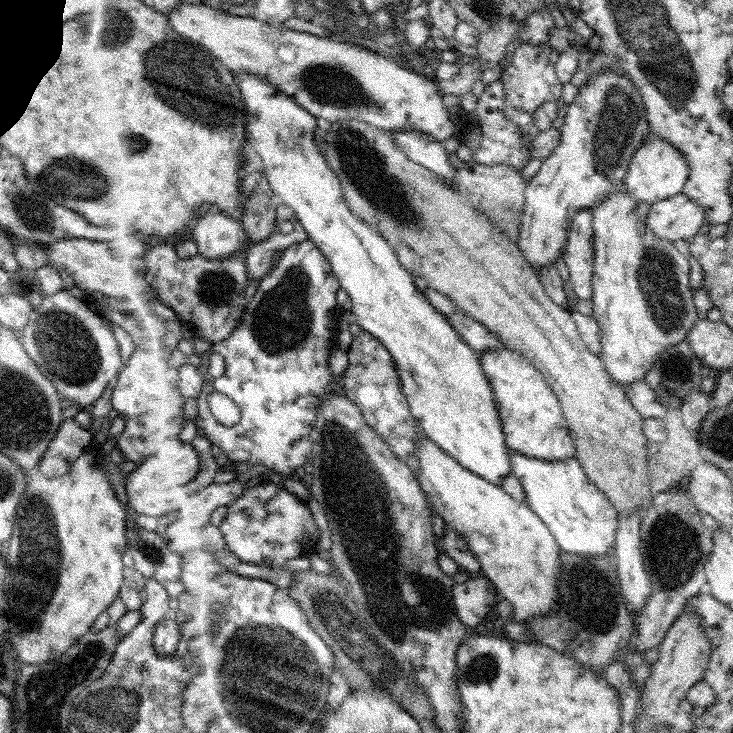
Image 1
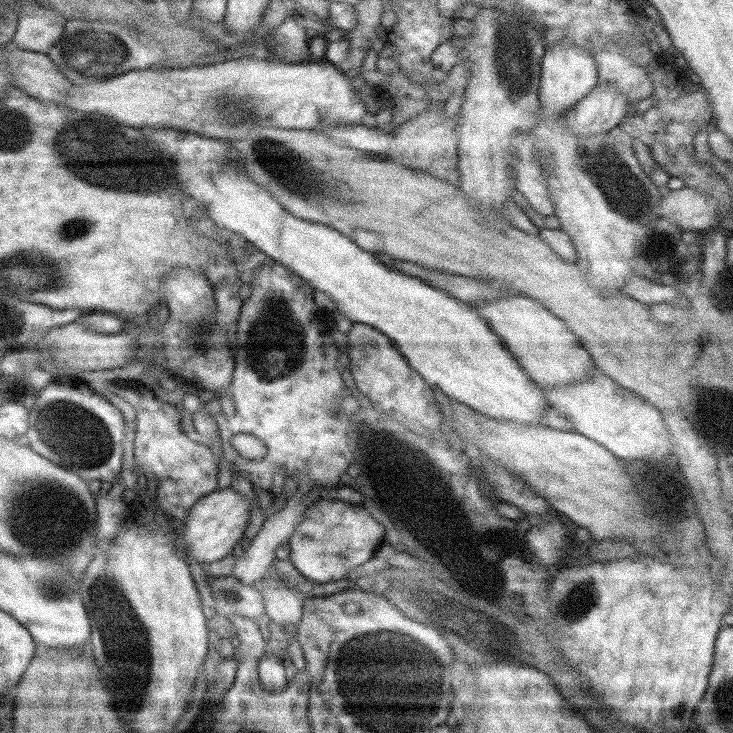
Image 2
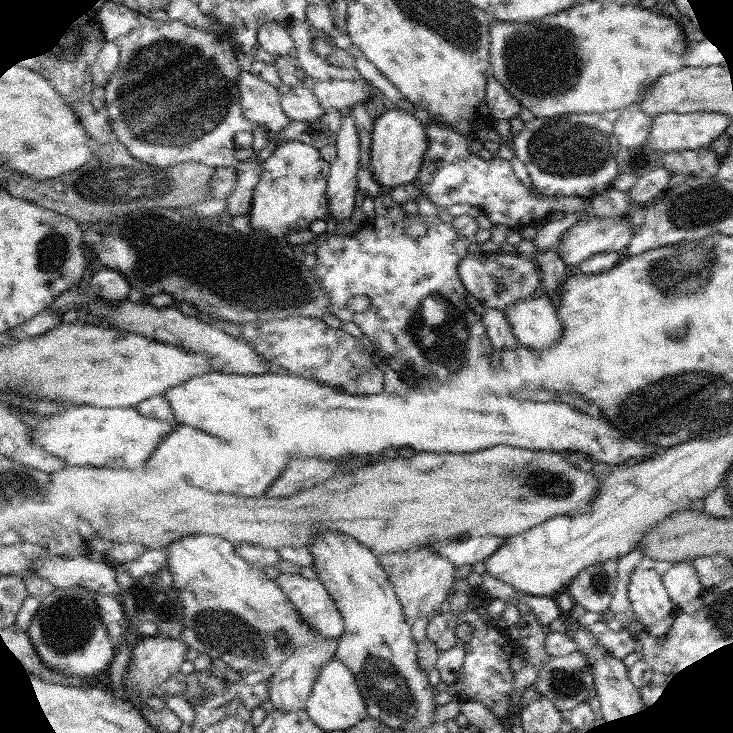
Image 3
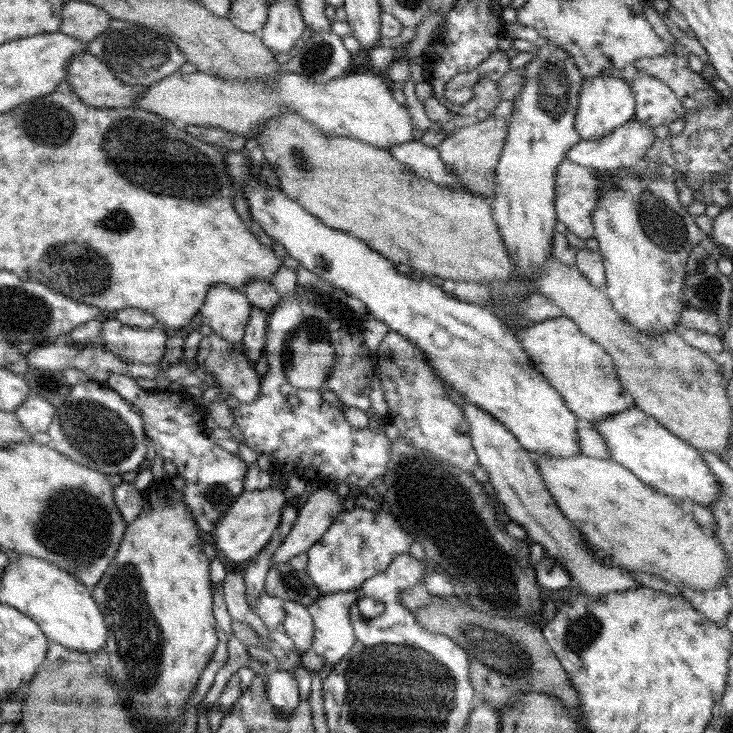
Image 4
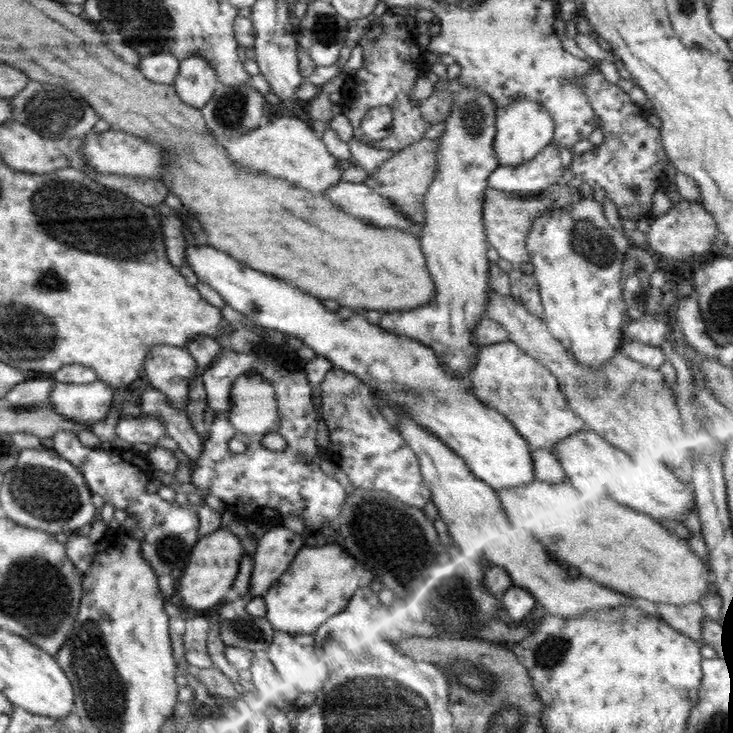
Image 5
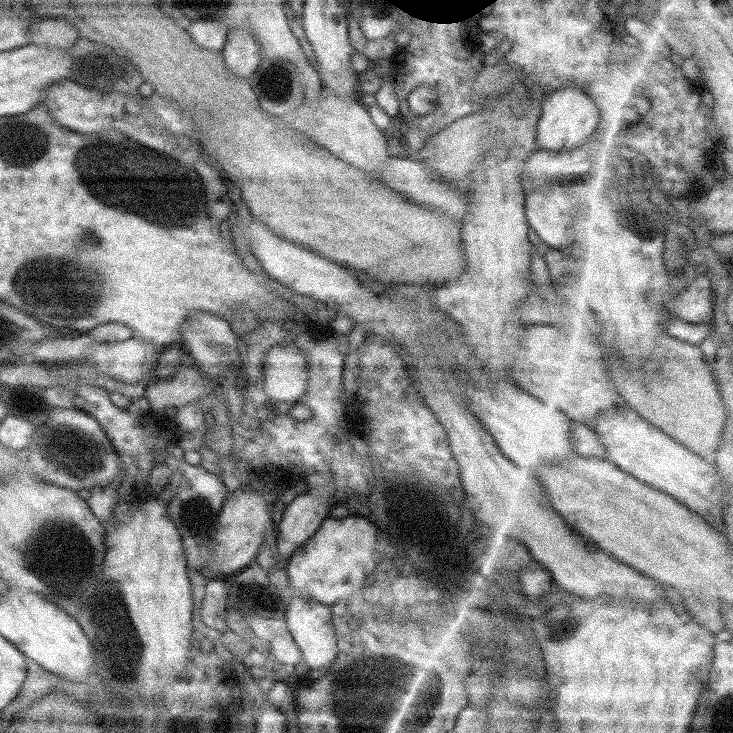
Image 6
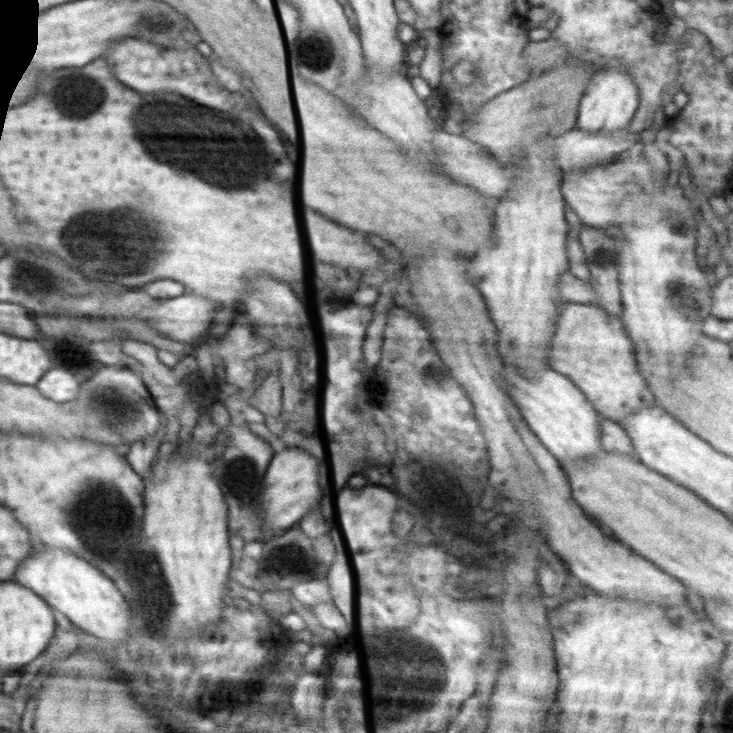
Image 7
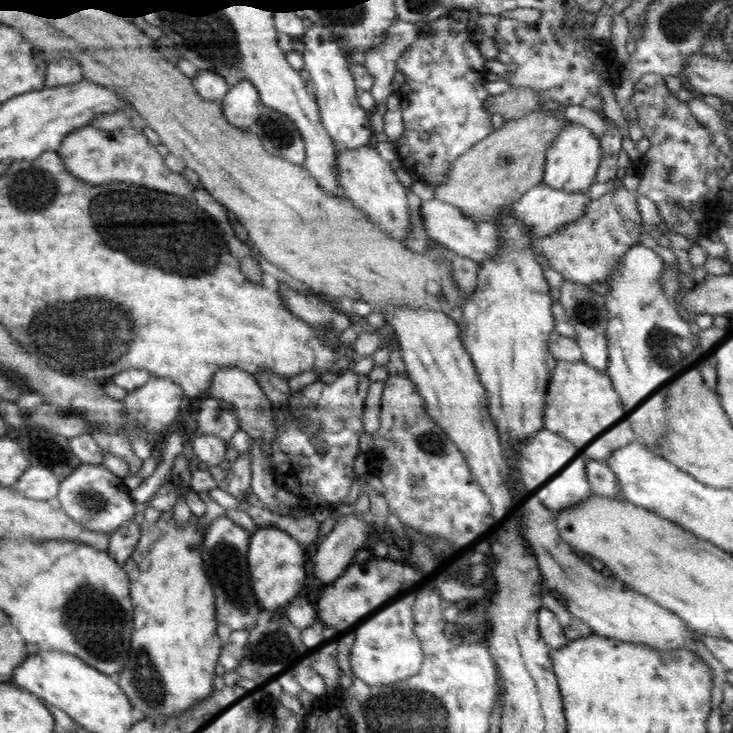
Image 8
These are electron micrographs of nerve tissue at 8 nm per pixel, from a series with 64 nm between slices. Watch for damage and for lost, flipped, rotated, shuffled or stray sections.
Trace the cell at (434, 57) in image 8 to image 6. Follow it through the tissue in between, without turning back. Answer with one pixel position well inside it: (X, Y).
(443, 36)

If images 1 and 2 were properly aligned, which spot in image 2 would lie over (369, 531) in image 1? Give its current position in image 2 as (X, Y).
(429, 508)

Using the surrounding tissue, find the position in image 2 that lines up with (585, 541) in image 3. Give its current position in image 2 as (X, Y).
(269, 91)

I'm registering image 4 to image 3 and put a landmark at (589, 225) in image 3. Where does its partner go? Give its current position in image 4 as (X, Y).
(122, 357)

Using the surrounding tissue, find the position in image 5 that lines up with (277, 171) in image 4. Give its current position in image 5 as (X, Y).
(203, 219)

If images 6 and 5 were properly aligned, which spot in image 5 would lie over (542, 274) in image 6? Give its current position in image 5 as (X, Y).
(504, 292)

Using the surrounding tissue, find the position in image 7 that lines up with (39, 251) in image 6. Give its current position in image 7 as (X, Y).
(88, 205)

